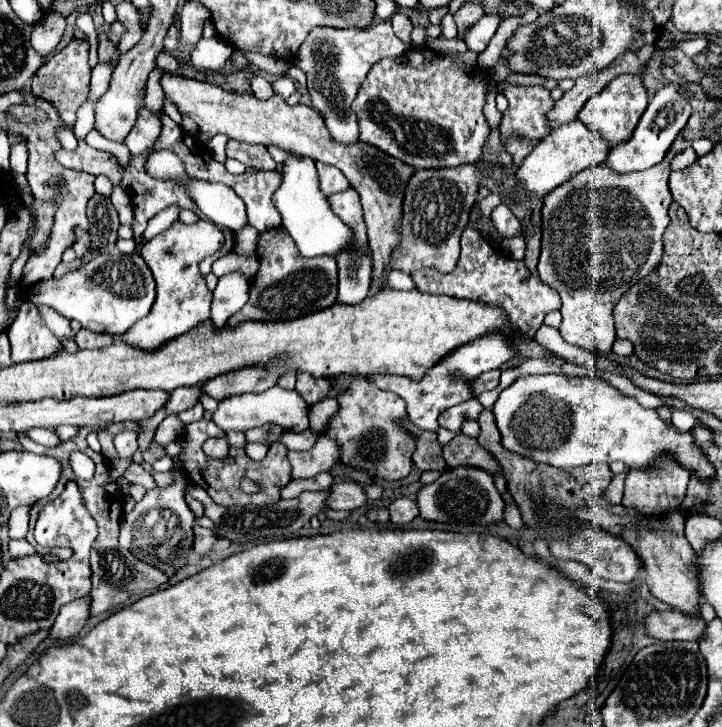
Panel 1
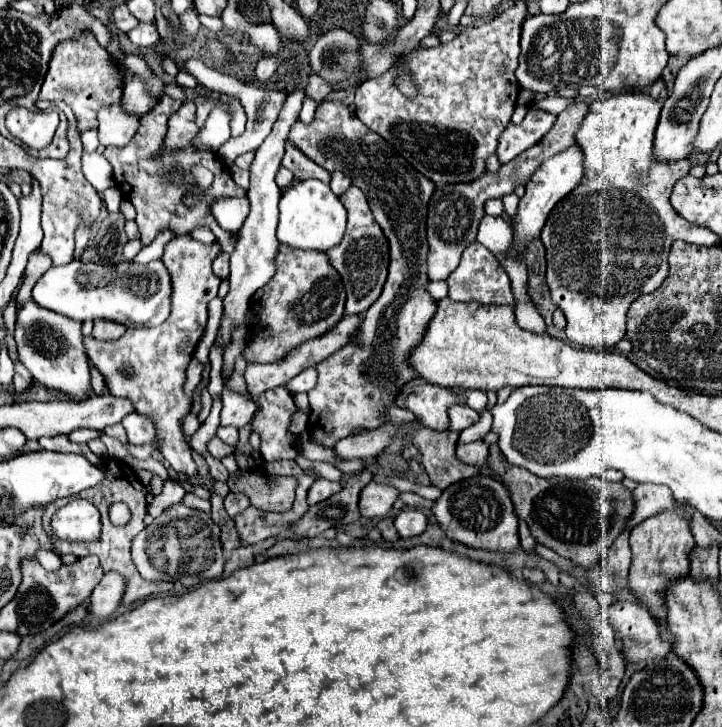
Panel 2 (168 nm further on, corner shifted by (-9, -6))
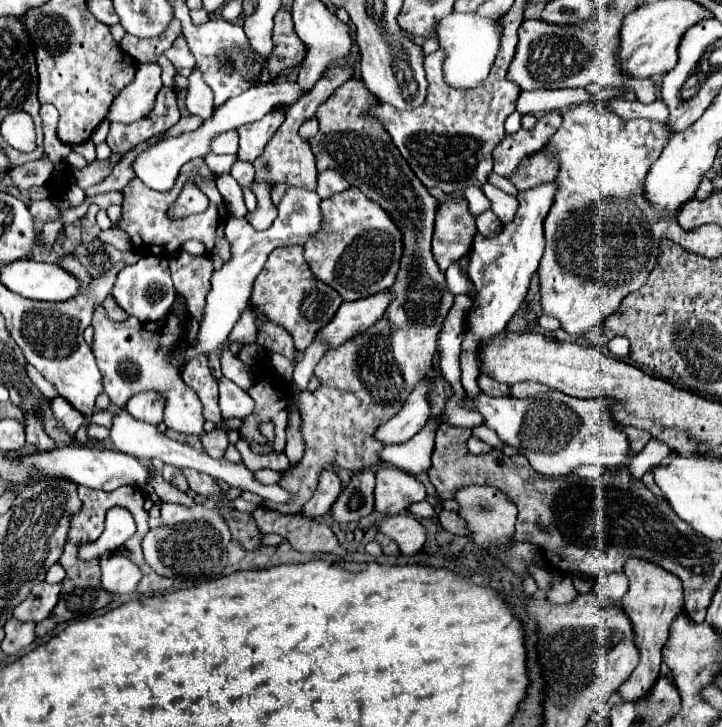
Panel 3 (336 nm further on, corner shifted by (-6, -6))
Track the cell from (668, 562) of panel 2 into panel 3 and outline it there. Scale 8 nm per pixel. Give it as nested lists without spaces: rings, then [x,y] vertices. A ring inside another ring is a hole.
[[[627,558],[623,566],[627,578],[629,578],[629,590],[623,596],[623,610],[629,614],[633,622],[633,632],[635,632],[635,642],[641,652],[641,660],[633,674],[621,684],[619,694],[623,702],[635,702],[641,698],[641,694],[653,686],[653,678],[659,674],[659,664],[661,664],[661,650],[669,638],[669,626],[673,618],[683,610],[683,584],[675,574],[669,574],[661,566],[653,564],[651,560],[643,558]]]

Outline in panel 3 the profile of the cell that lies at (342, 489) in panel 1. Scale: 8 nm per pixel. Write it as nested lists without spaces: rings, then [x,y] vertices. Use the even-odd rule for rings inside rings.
[[[379,466],[375,484],[375,510],[393,516],[407,510],[409,504],[425,500],[427,492],[425,486],[411,474],[393,468],[393,466]]]

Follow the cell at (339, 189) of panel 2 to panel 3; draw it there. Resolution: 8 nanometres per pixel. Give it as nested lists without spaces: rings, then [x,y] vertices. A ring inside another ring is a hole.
[[[333,170],[319,174],[317,194],[319,194],[321,198],[329,198],[329,196],[333,196],[333,194],[337,194],[337,192],[347,190],[347,188],[349,188],[349,182],[347,182],[341,174],[337,174],[337,172],[333,172]]]

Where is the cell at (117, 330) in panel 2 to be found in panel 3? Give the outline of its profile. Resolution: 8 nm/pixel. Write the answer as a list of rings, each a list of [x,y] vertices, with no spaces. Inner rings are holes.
[[[107,296],[105,298],[105,302],[103,302],[103,308],[105,308],[105,314],[109,316],[109,318],[113,318],[115,322],[123,322],[123,320],[127,320],[127,314],[113,302],[113,298],[111,296]]]

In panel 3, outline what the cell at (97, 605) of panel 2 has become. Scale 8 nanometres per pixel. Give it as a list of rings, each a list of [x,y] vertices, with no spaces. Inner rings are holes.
[[[107,552],[101,556],[101,586],[109,594],[129,594],[141,580],[141,572],[123,554]]]

